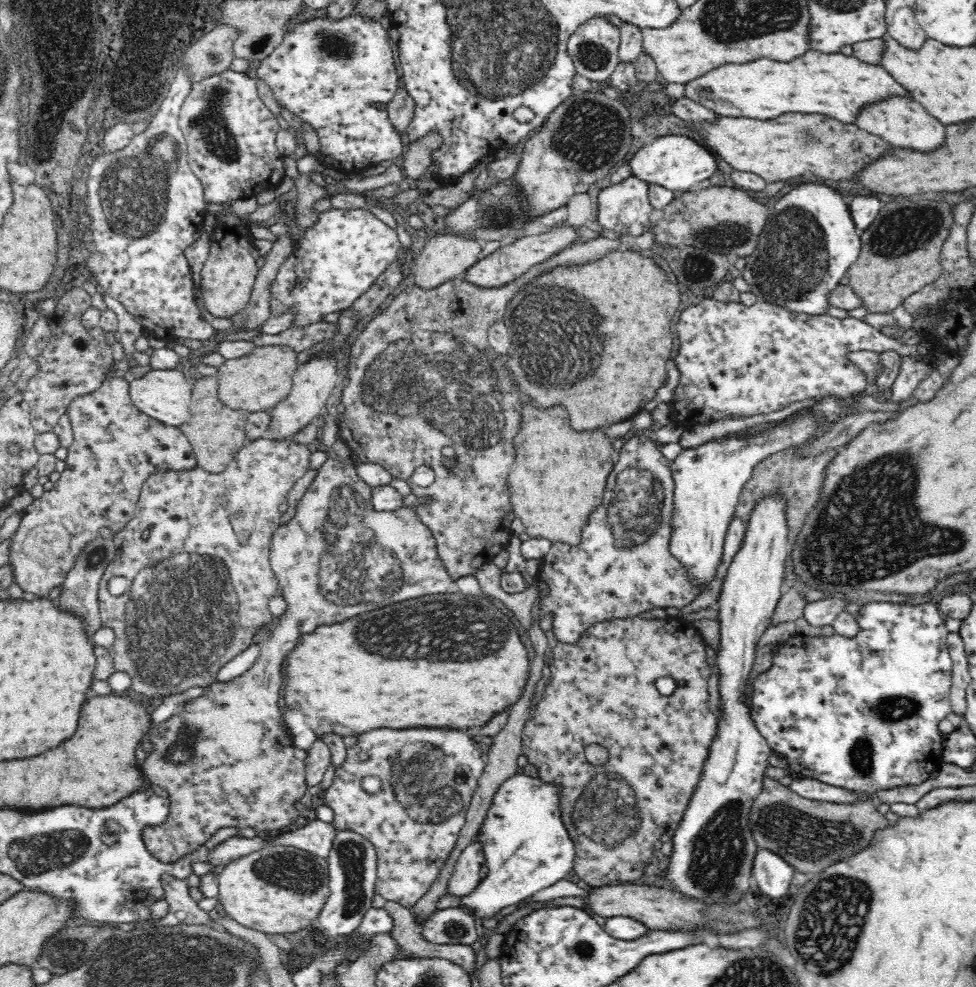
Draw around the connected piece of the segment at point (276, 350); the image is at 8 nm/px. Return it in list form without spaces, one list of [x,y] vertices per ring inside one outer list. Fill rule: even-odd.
[[[262,345],[250,354],[223,362],[217,371],[219,399],[228,408],[240,411],[267,411],[291,391],[299,354],[286,345]]]

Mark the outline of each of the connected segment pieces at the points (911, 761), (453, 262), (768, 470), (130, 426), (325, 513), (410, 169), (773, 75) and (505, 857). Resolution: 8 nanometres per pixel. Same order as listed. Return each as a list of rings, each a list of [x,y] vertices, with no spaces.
[[[935,601],[924,602],[924,604],[870,602],[860,607],[856,618],[860,626],[860,633],[852,640],[840,635],[818,638],[795,634],[773,647],[772,664],[763,673],[756,676],[756,680],[752,684],[753,696],[750,715],[757,731],[764,737],[765,743],[773,752],[778,752],[786,758],[793,777],[815,778],[826,784],[852,789],[865,797],[868,793],[878,789],[921,783],[938,768],[942,761],[943,748],[943,733],[938,729],[938,724],[946,714],[952,712],[950,694],[953,662],[947,645],[949,632]]]
[[[450,234],[431,235],[430,239],[425,242],[422,252],[414,260],[414,268],[412,268],[414,284],[422,290],[432,290],[449,280],[461,277],[465,270],[480,260],[481,250],[480,245],[472,239]]]
[[[788,448],[778,454],[772,454],[770,458],[760,462],[759,466],[754,468],[751,478],[742,487],[739,494],[734,514],[738,515],[744,524],[747,523],[749,512],[752,510],[753,504],[766,493],[775,493],[780,491],[786,497],[786,511],[788,511],[788,540],[791,543],[795,539],[795,534],[800,528],[800,522],[804,520],[805,514],[812,508],[812,502],[819,495],[821,480],[824,476],[825,464],[837,453],[837,449],[830,448],[820,456],[808,456],[808,458],[798,458],[795,456],[795,448]]]
[[[110,377],[102,381],[100,388],[94,389],[87,395],[76,397],[67,407],[68,415],[70,415],[70,422],[73,428],[73,441],[68,447],[68,458],[66,458],[65,469],[61,472],[61,476],[52,489],[44,492],[39,498],[25,508],[21,517],[21,524],[12,536],[12,548],[10,548],[10,564],[12,564],[17,584],[32,598],[34,596],[48,596],[51,590],[62,585],[62,581],[66,578],[66,574],[72,570],[72,565],[76,562],[76,556],[80,549],[93,538],[99,536],[101,529],[110,529],[112,533],[118,532],[136,512],[136,503],[138,503],[139,496],[142,492],[144,481],[152,476],[158,469],[187,469],[197,465],[197,460],[194,456],[194,451],[190,441],[179,427],[172,427],[162,424],[158,420],[150,418],[141,410],[133,406],[133,402],[129,397],[129,383],[124,381],[124,378]]]
[[[327,458],[323,465],[316,472],[311,485],[308,487],[304,496],[296,506],[295,516],[286,524],[282,524],[274,530],[274,534],[269,542],[269,558],[270,567],[276,576],[278,585],[280,586],[280,596],[286,601],[287,608],[281,615],[274,618],[275,628],[269,634],[268,640],[261,642],[259,655],[254,660],[254,664],[230,682],[215,681],[205,688],[204,694],[196,700],[189,702],[188,706],[175,712],[168,720],[155,725],[154,730],[150,730],[150,744],[152,744],[152,752],[146,754],[146,760],[142,762],[142,770],[148,778],[148,783],[157,784],[168,791],[168,799],[170,801],[170,815],[168,820],[160,826],[149,827],[144,830],[144,839],[146,848],[152,853],[152,856],[164,861],[164,863],[175,861],[183,854],[190,853],[202,844],[207,842],[207,838],[220,827],[232,825],[238,828],[252,827],[256,832],[262,834],[264,832],[276,832],[284,830],[299,817],[300,810],[293,807],[296,799],[301,799],[307,789],[306,784],[306,768],[305,761],[298,760],[295,757],[296,746],[292,742],[291,732],[288,727],[277,724],[281,720],[283,714],[278,706],[280,697],[280,686],[282,685],[282,667],[281,664],[285,656],[294,648],[297,638],[302,635],[314,632],[318,626],[336,624],[342,620],[348,620],[356,616],[375,610],[376,608],[385,607],[390,603],[402,602],[417,597],[440,595],[453,591],[455,580],[451,578],[451,574],[447,572],[444,561],[439,558],[436,539],[432,531],[422,521],[414,506],[398,508],[398,510],[379,511],[372,504],[372,487],[358,475],[354,465],[350,462],[340,462],[338,459]]]
[[[428,134],[420,140],[412,141],[408,148],[408,153],[403,156],[403,173],[405,176],[420,180],[430,168],[430,154],[437,148],[442,152],[442,137],[439,134]]]
[[[808,50],[788,62],[760,58],[744,64],[722,64],[684,84],[684,97],[718,116],[772,120],[780,114],[802,112],[830,114],[850,124],[862,106],[888,96],[906,96],[906,91],[879,64],[866,64],[847,56]]]
[[[522,772],[508,777],[496,791],[492,806],[485,816],[479,840],[484,843],[488,874],[474,892],[460,900],[483,926],[494,920],[502,908],[517,904],[534,893],[566,878],[573,869],[576,845],[562,820],[560,800],[562,785],[544,781]]]

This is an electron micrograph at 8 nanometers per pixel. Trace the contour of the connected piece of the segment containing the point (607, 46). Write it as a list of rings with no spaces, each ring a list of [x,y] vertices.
[[[604,18],[583,22],[567,42],[575,70],[590,81],[606,81],[618,66],[619,27]]]

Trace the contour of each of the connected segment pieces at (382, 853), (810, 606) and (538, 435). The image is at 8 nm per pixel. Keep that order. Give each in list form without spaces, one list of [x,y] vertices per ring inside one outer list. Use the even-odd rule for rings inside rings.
[[[380,728],[380,730],[372,730],[357,736],[357,744],[347,750],[346,760],[340,768],[338,768],[333,777],[332,785],[322,796],[323,804],[329,806],[333,812],[332,825],[338,829],[356,829],[356,832],[367,836],[372,843],[376,853],[378,853],[378,872],[375,884],[375,892],[378,896],[382,896],[384,900],[392,900],[398,902],[406,908],[411,908],[419,902],[426,892],[435,884],[440,870],[450,858],[452,850],[454,850],[456,841],[458,841],[459,833],[465,823],[466,811],[470,808],[474,791],[477,789],[478,780],[482,776],[486,763],[482,761],[482,745],[480,741],[472,738],[466,730],[458,730],[458,728],[402,728],[402,730],[394,730],[394,728]],[[424,748],[432,748],[430,756],[424,756],[418,760],[418,752],[424,752]]]
[[[828,596],[816,602],[808,602],[804,607],[803,617],[814,627],[831,626],[832,622],[840,616],[842,612],[846,612],[846,608],[852,604],[852,600],[846,598],[836,598],[836,596]]]
[[[523,403],[520,409],[519,429],[513,434],[512,444],[516,460],[508,474],[508,492],[515,518],[521,520],[525,532],[532,538],[544,537],[550,541],[579,543],[581,528],[588,515],[600,504],[608,473],[612,470],[619,453],[602,428],[579,433],[571,427],[568,412],[562,404],[552,408]]]

